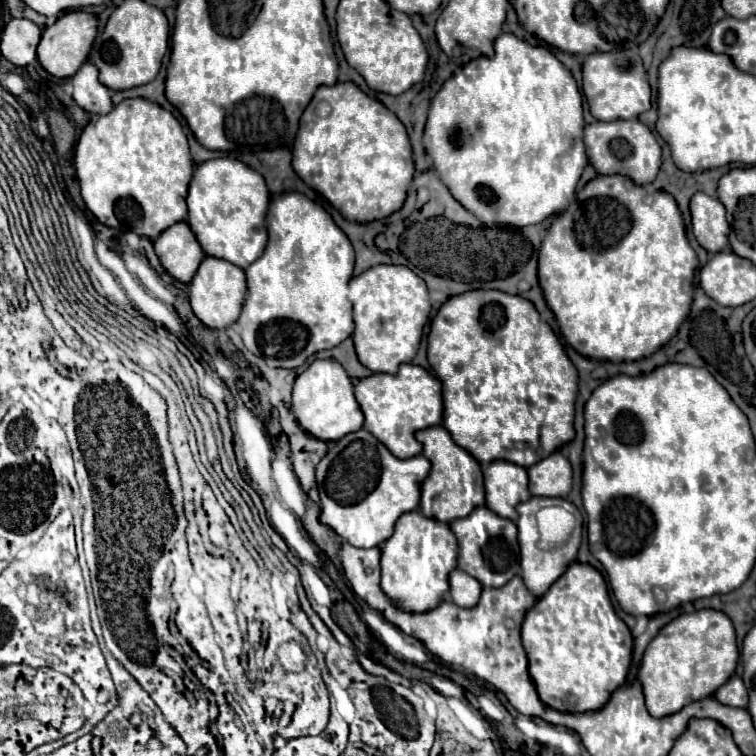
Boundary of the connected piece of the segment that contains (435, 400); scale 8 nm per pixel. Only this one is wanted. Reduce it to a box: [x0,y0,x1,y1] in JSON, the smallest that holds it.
[355,364,443,458]

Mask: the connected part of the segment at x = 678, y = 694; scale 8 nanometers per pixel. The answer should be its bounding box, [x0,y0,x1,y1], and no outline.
[637,610,737,718]

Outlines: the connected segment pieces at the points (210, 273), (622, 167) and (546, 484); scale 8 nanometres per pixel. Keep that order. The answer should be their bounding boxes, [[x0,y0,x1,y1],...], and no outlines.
[[189,256,247,330],[585,120,661,184],[529,452,573,498]]

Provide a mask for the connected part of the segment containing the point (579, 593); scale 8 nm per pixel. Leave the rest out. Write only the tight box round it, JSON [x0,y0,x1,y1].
[521,562,633,714]

